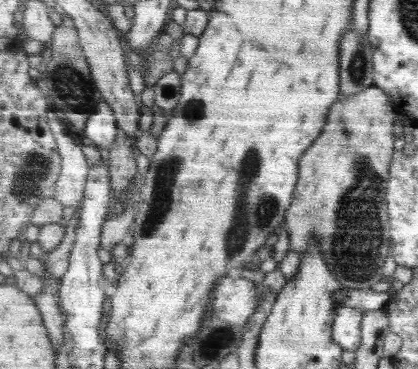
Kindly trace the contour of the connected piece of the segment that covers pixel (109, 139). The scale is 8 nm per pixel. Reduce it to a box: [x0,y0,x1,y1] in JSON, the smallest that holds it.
[84,101,119,150]

